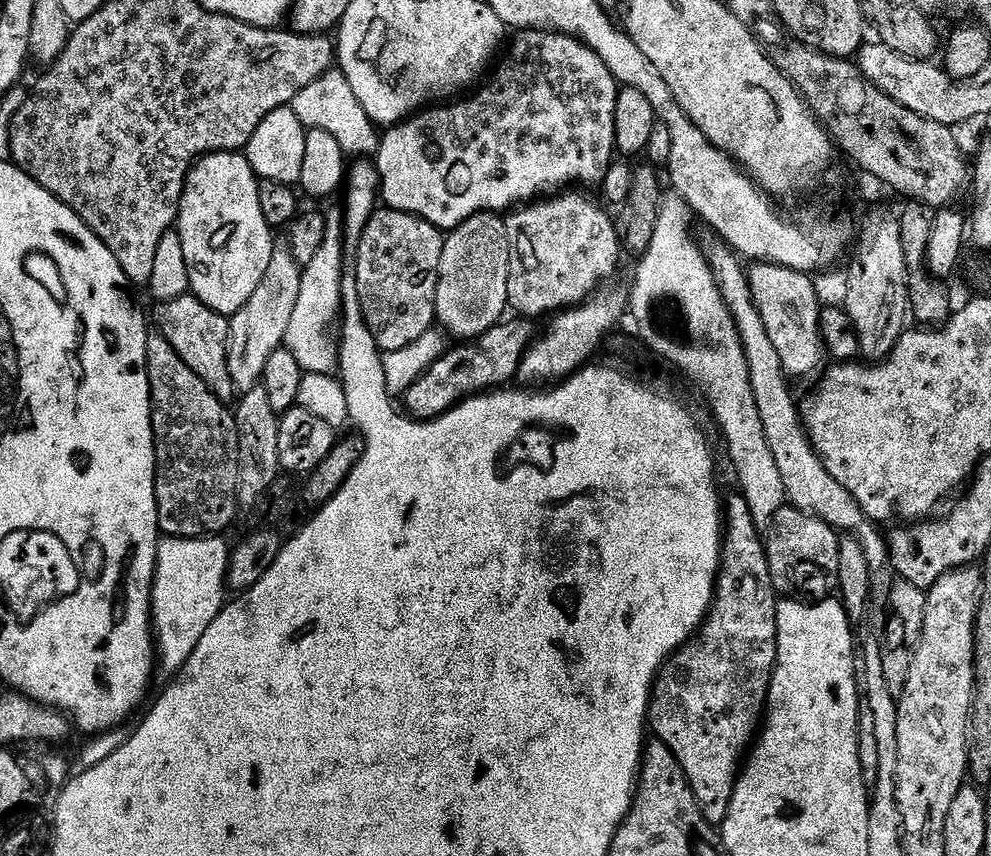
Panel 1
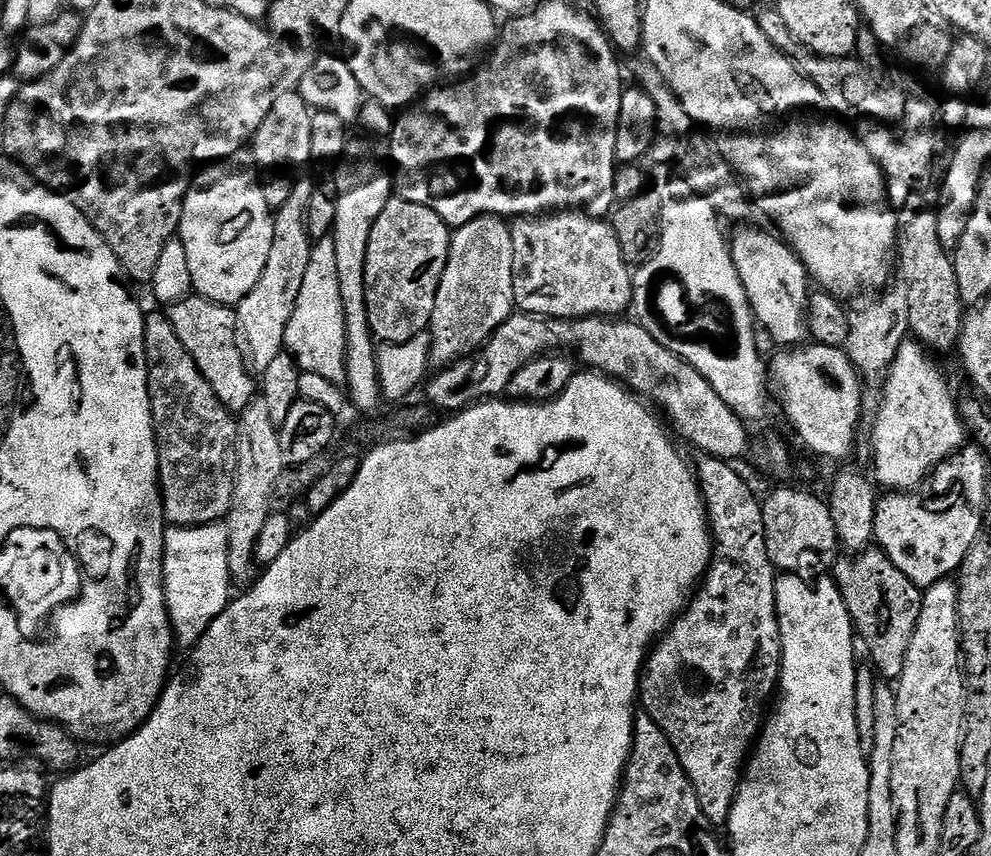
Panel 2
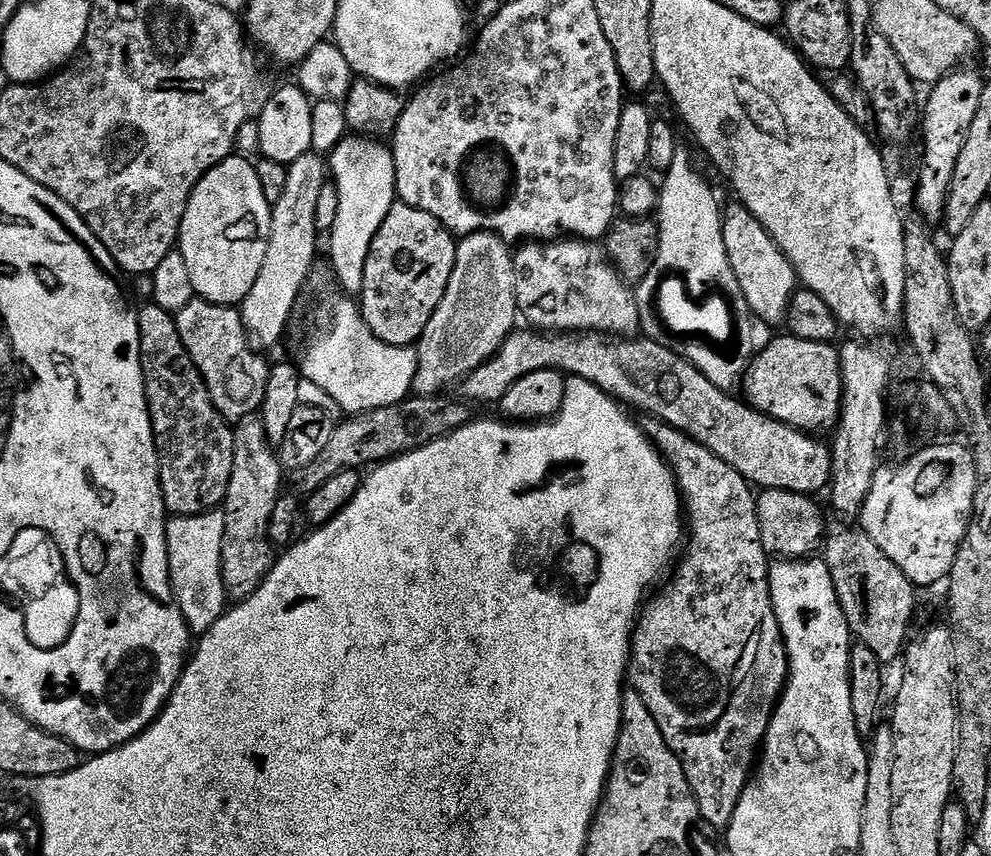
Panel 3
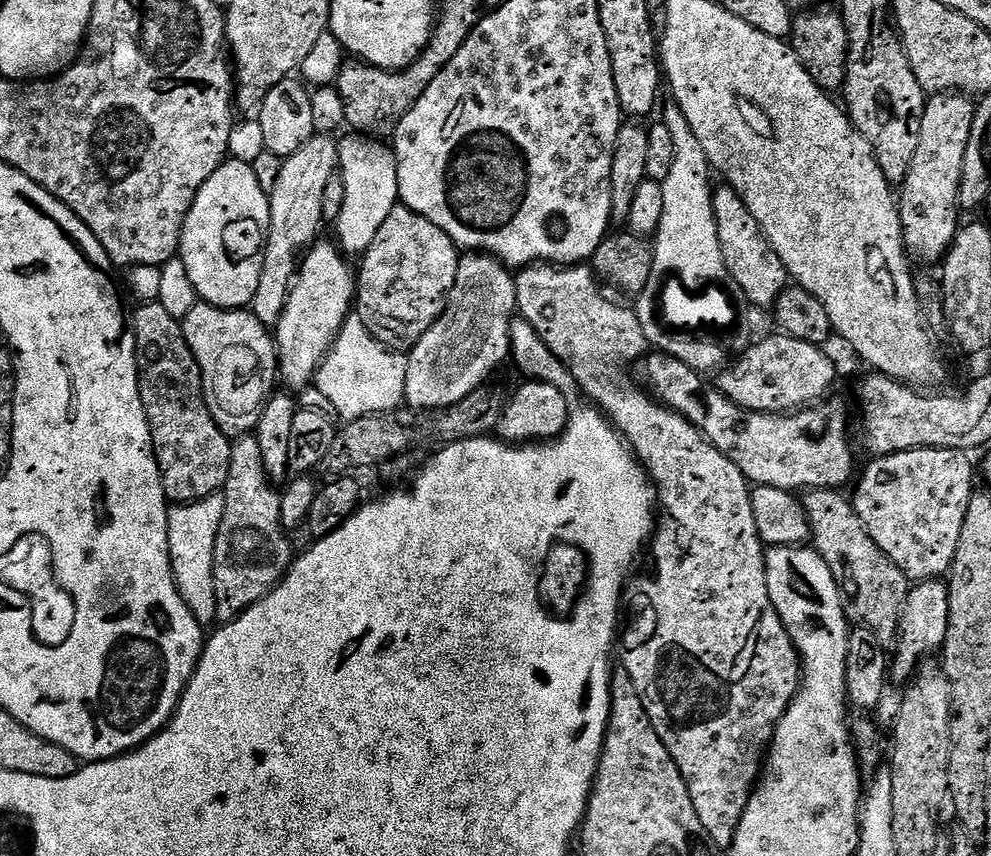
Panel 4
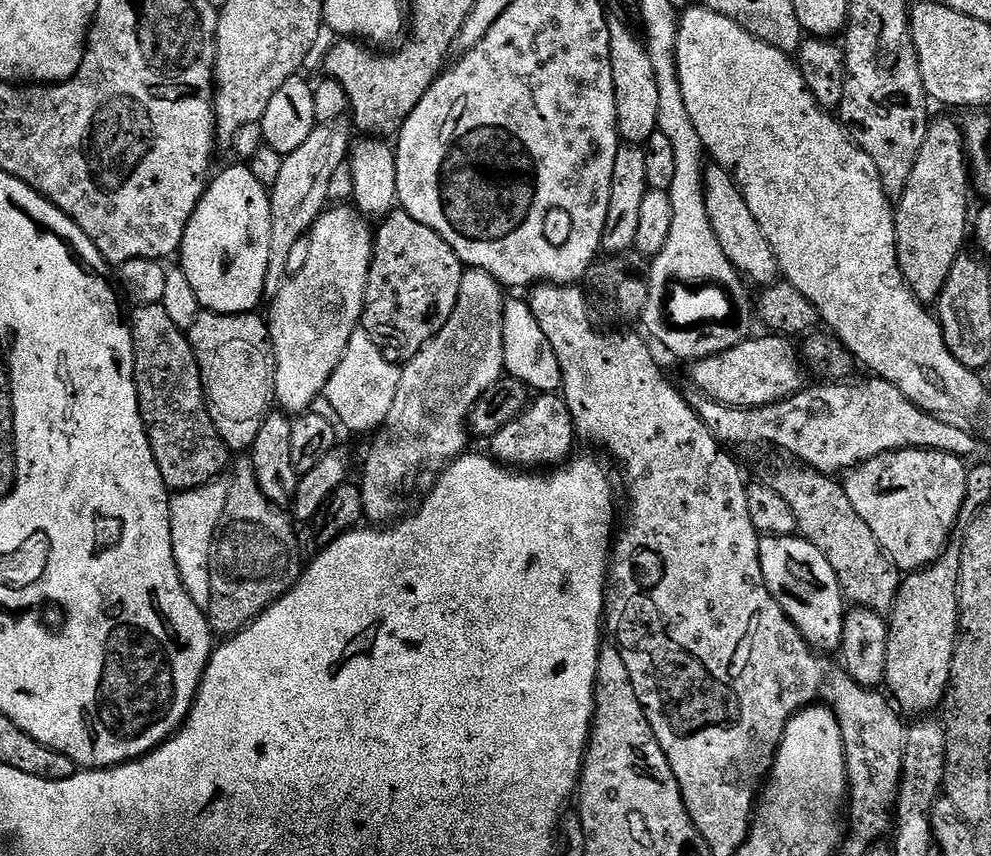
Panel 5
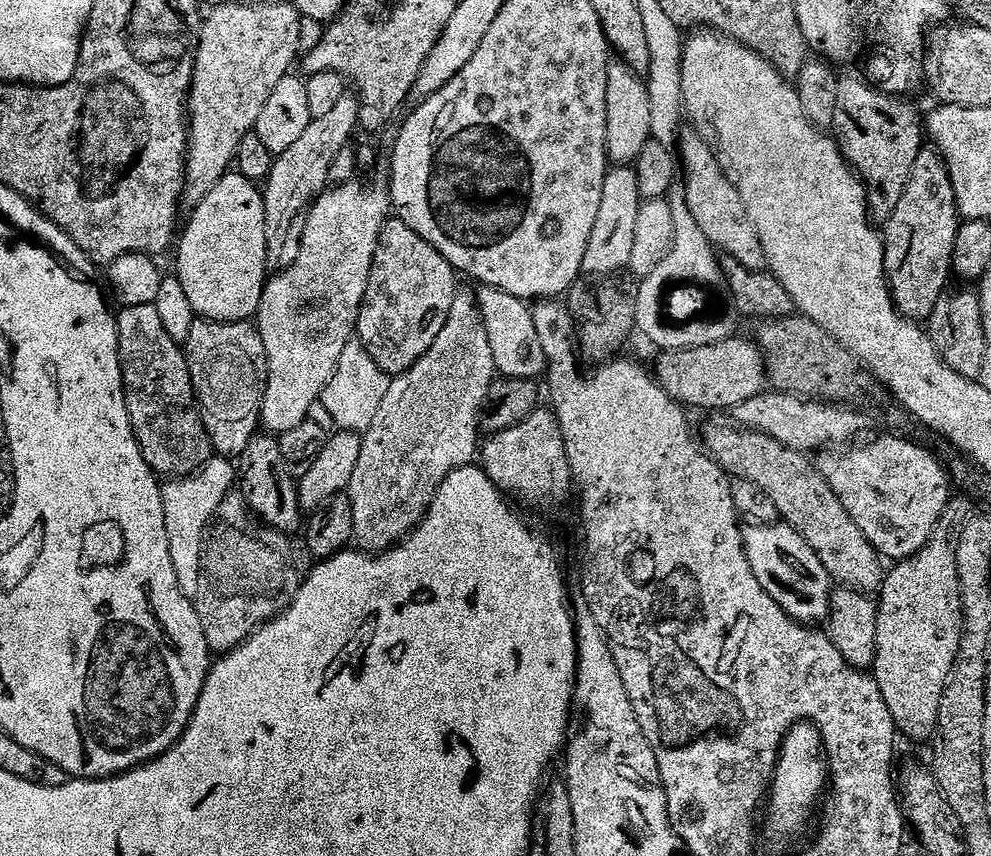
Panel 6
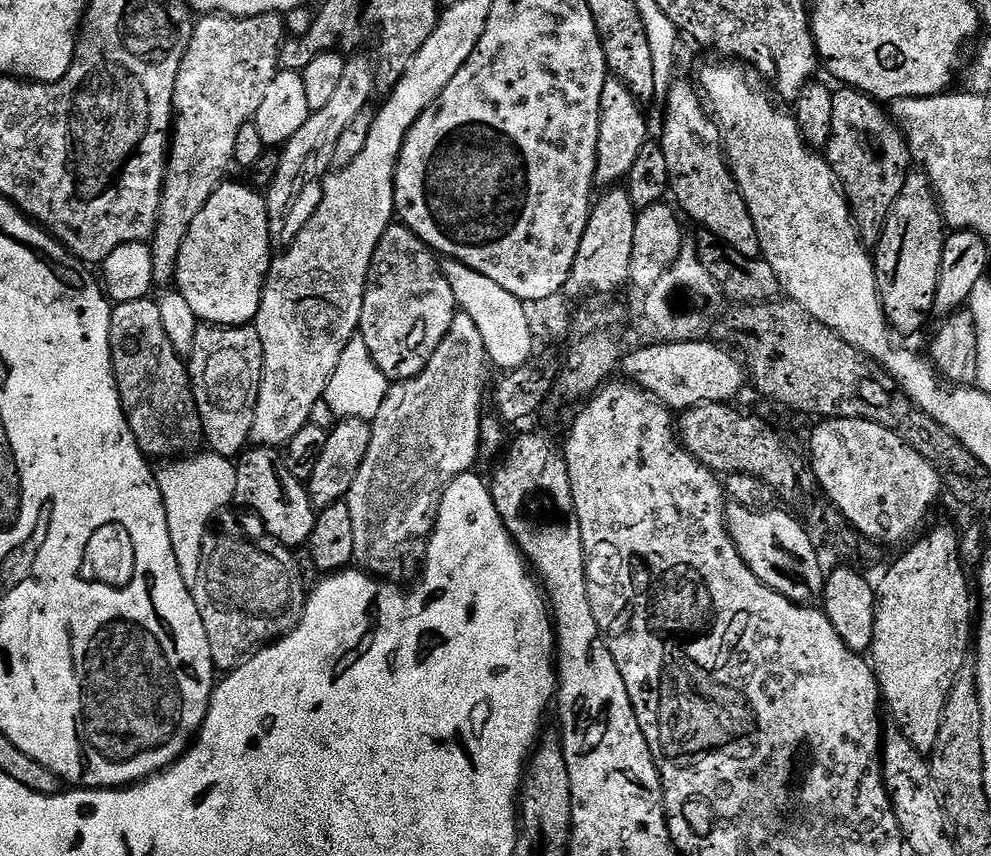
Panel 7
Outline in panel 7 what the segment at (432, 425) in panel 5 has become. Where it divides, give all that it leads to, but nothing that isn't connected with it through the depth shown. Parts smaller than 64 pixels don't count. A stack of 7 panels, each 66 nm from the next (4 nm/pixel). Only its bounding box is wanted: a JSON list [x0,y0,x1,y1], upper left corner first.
[346,311,490,582]

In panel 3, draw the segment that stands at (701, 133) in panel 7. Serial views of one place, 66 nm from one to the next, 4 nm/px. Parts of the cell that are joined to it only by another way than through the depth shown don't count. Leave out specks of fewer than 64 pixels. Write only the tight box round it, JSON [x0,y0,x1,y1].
[722,207,798,325]

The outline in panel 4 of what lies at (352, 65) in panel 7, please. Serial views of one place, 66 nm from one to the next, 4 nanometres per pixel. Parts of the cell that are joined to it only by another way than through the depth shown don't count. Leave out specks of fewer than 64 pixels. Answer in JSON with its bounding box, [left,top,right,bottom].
[250,138,338,326]

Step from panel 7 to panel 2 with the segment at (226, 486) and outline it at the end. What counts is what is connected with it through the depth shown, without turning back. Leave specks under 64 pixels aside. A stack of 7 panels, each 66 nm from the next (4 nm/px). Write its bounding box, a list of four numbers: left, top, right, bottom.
[164,523,232,650]

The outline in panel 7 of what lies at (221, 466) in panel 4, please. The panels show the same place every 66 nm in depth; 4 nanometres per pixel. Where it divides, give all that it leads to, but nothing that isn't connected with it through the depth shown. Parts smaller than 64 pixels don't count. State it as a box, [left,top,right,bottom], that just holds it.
[110,299,205,462]

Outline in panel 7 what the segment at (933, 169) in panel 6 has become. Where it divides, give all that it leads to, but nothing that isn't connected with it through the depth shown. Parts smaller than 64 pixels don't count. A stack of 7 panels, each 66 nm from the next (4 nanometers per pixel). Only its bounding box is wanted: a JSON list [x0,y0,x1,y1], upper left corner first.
[874,170,945,337]

